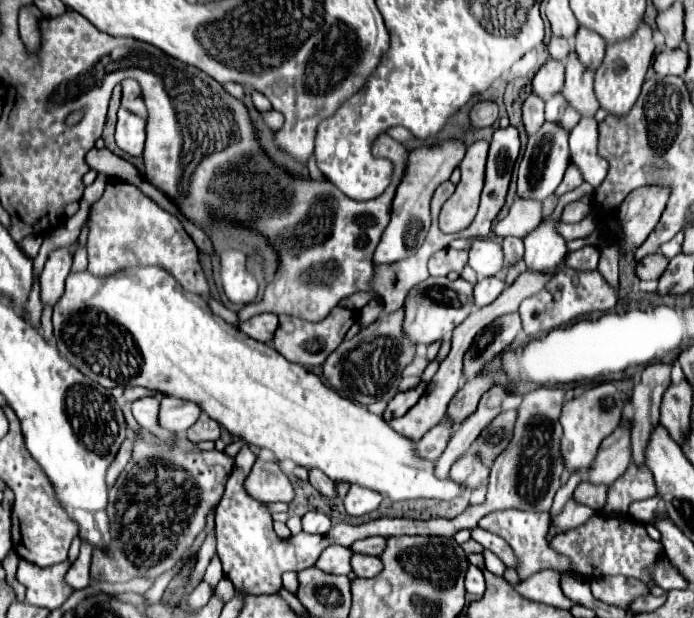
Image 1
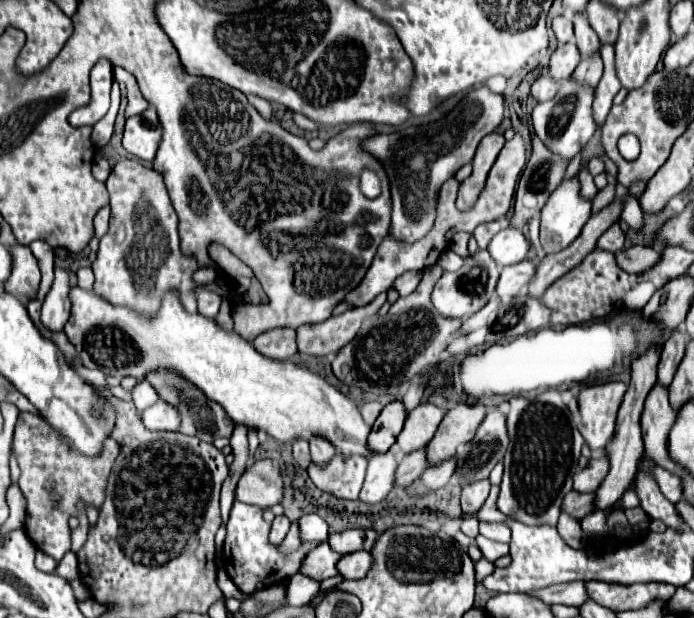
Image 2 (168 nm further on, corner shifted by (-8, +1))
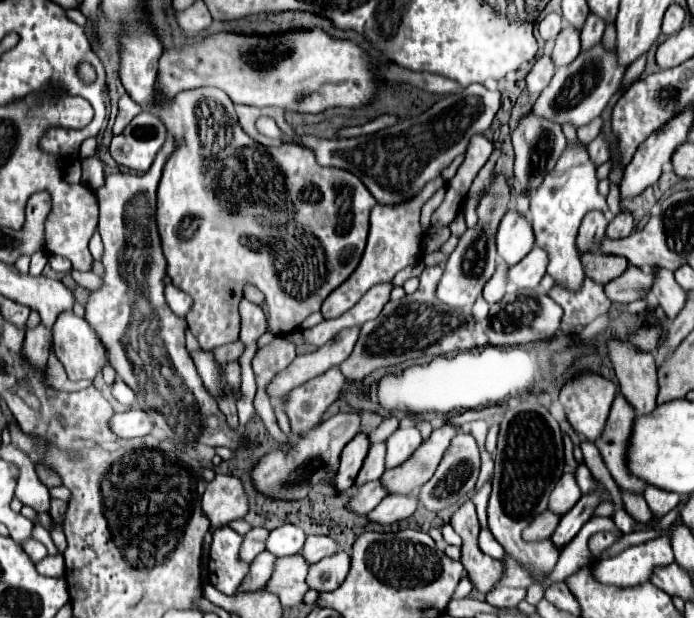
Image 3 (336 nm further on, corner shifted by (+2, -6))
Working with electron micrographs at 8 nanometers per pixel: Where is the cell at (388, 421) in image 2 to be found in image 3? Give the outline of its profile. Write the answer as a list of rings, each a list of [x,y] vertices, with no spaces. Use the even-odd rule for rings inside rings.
[[[360,431],[360,433],[346,445],[346,449],[342,451],[340,469],[338,469],[338,475],[336,475],[336,481],[334,481],[338,491],[348,491],[348,489],[354,485],[354,477],[358,475],[360,467],[364,465],[366,457],[368,457],[368,451],[370,451],[368,433]]]

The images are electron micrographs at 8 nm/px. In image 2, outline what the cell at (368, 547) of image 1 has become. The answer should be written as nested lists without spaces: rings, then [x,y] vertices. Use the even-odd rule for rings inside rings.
[[[342,530],[330,532],[328,544],[332,546],[332,550],[338,550],[338,554],[348,554],[354,550],[370,550],[376,536],[378,534],[374,530]]]

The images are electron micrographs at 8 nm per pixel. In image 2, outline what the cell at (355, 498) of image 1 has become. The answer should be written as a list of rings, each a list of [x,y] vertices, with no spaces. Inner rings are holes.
[[[392,452],[386,454],[374,454],[368,460],[368,472],[366,480],[360,492],[360,500],[368,504],[376,504],[386,498],[386,494],[394,486],[394,472],[396,472],[396,458]]]

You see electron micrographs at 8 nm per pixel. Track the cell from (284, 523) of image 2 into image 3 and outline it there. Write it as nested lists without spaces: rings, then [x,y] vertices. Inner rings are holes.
[[[254,527],[250,533],[244,535],[244,543],[242,543],[242,559],[244,561],[254,561],[254,557],[266,549],[268,533],[270,533],[268,529]]]

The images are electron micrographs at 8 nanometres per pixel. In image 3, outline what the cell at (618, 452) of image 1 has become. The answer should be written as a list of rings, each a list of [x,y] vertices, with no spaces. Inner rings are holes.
[[[566,471],[560,477],[554,493],[550,493],[550,505],[548,505],[548,509],[554,511],[554,513],[558,513],[558,515],[564,515],[564,513],[568,513],[576,505],[576,501],[580,497],[582,497],[582,491],[580,491],[580,487],[576,483],[574,473]]]

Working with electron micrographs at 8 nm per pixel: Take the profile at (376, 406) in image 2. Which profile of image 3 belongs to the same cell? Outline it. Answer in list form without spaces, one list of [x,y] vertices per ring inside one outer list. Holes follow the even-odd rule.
[[[338,413],[318,425],[310,437],[302,437],[292,449],[288,451],[272,451],[268,453],[254,469],[252,469],[252,479],[254,485],[260,493],[266,493],[270,497],[294,501],[306,497],[310,491],[316,489],[316,485],[330,475],[332,471],[338,469],[340,465],[340,453],[346,447],[346,443],[360,431],[360,413]]]

